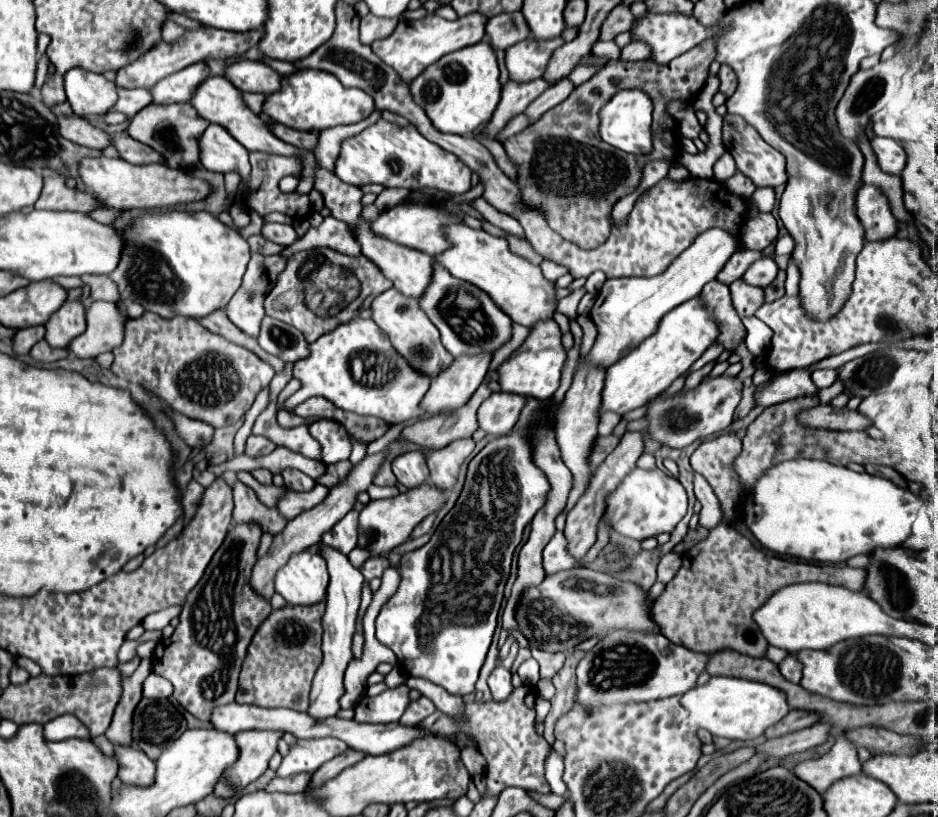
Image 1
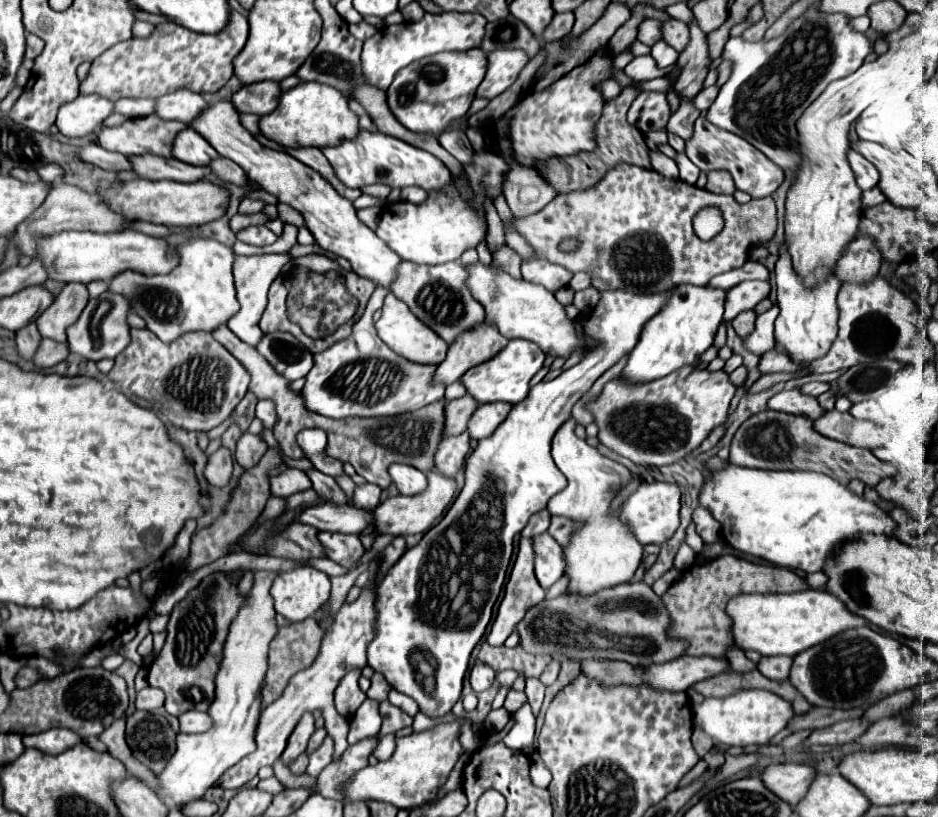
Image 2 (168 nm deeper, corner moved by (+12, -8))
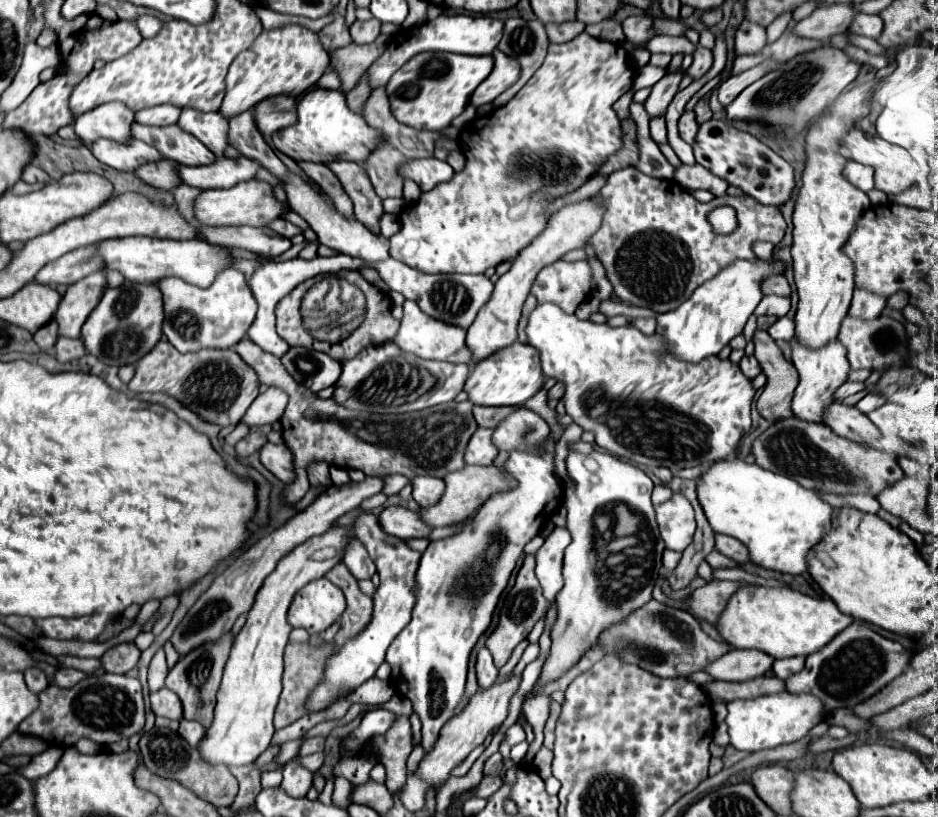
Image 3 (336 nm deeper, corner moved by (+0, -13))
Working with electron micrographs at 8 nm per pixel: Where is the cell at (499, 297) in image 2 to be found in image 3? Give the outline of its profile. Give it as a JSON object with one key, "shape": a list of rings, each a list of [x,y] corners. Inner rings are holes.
{"shape":[[[552,303],[538,305],[530,313],[526,333],[528,333],[530,345],[534,345],[540,351],[540,361],[542,361],[544,375],[546,377],[552,377],[552,379],[556,379],[556,381],[560,381],[564,385],[566,393],[564,393],[562,401],[564,401],[566,413],[572,417],[572,421],[578,423],[584,431],[592,431],[596,435],[596,443],[602,449],[606,449],[608,453],[612,453],[616,457],[622,457],[622,459],[626,459],[626,461],[630,461],[634,465],[668,467],[672,473],[676,473],[680,469],[686,469],[686,467],[698,467],[698,465],[708,467],[714,461],[734,457],[738,453],[738,443],[740,443],[742,435],[752,425],[752,421],[750,421],[750,405],[752,405],[752,399],[754,399],[756,391],[752,387],[752,381],[730,359],[720,359],[716,355],[716,357],[708,357],[708,359],[704,359],[704,361],[700,361],[696,365],[688,365],[686,361],[676,361],[672,357],[664,357],[664,361],[660,361],[660,349],[664,349],[664,345],[660,345],[660,337],[656,337],[656,335],[644,335],[636,327],[630,327],[630,325],[610,327],[610,325],[598,325],[598,323],[592,323],[592,321],[580,321],[576,315],[568,315],[568,313],[564,313],[562,309],[558,309]]]}

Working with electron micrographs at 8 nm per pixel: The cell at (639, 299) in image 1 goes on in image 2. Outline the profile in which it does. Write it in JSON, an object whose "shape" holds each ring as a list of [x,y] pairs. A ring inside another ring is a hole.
{"shape":[[[674,288],[656,294],[634,294],[628,290],[600,292],[598,304],[592,308],[584,324],[584,334],[596,340],[588,348],[584,358],[576,366],[564,370],[558,378],[536,384],[530,390],[528,398],[510,410],[508,418],[496,428],[496,432],[478,442],[476,450],[466,458],[466,482],[450,510],[434,528],[430,528],[422,536],[416,546],[408,548],[382,578],[374,602],[376,634],[368,644],[368,664],[376,672],[384,674],[394,690],[414,698],[422,712],[430,716],[444,716],[460,700],[462,680],[470,664],[470,654],[486,632],[492,616],[492,606],[504,584],[514,536],[524,530],[532,514],[544,510],[548,500],[566,486],[564,474],[558,472],[550,456],[552,436],[556,434],[560,424],[568,420],[570,410],[578,402],[578,398],[586,394],[608,368],[612,368],[620,358],[632,352],[636,342],[640,340],[640,332],[644,330],[646,322],[654,318],[660,308],[666,306],[672,294]]]}

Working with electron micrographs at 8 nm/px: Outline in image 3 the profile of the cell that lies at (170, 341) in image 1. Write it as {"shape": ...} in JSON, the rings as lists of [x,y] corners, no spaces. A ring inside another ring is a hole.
{"shape":[[[160,341],[148,355],[136,363],[136,375],[130,381],[130,391],[164,391],[196,411],[202,419],[226,425],[238,425],[250,403],[258,397],[260,381],[256,371],[240,357],[234,349],[202,349],[200,353],[180,353],[168,341]]]}

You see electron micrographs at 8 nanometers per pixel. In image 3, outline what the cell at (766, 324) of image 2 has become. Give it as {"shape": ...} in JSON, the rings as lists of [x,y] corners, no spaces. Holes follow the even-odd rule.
{"shape":[[[787,316],[782,319],[776,319],[776,323],[768,329],[768,335],[778,341],[778,339],[790,339],[794,335],[794,321]]]}

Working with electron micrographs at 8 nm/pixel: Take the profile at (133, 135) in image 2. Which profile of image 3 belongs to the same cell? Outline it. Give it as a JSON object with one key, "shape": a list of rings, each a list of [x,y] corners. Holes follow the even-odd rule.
{"shape":[[[98,139],[96,143],[92,143],[92,153],[100,163],[124,173],[134,173],[138,165],[164,159],[154,147],[138,139],[132,139],[126,145],[118,145],[108,139]]]}

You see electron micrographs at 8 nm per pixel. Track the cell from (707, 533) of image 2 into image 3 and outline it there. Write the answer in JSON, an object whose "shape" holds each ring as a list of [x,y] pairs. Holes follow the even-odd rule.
{"shape":[[[716,535],[716,549],[718,549],[722,555],[734,559],[736,563],[748,563],[748,561],[750,561],[746,545],[744,545],[742,541],[734,539],[734,537],[728,537],[728,535]]]}

